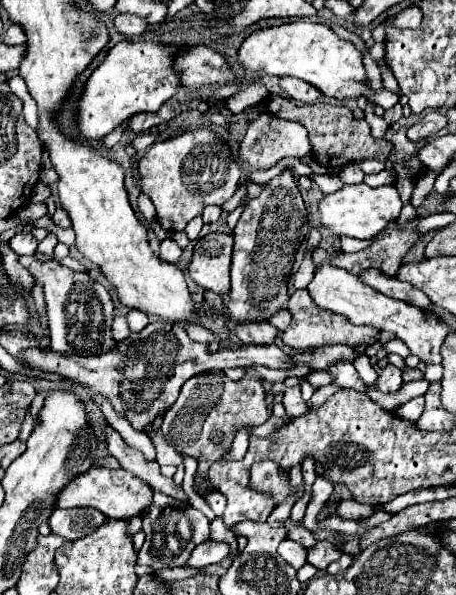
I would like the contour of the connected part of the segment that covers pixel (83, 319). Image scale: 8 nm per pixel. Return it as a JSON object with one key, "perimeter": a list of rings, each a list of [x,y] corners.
{"perimeter":[[[35,254],[19,256],[19,262],[43,288],[51,328],[51,350],[93,356],[115,346],[115,340],[111,336],[111,320],[115,316],[113,300],[103,284],[93,280],[87,272],[73,272],[71,268],[61,266],[55,260],[41,262],[35,258]]]}

